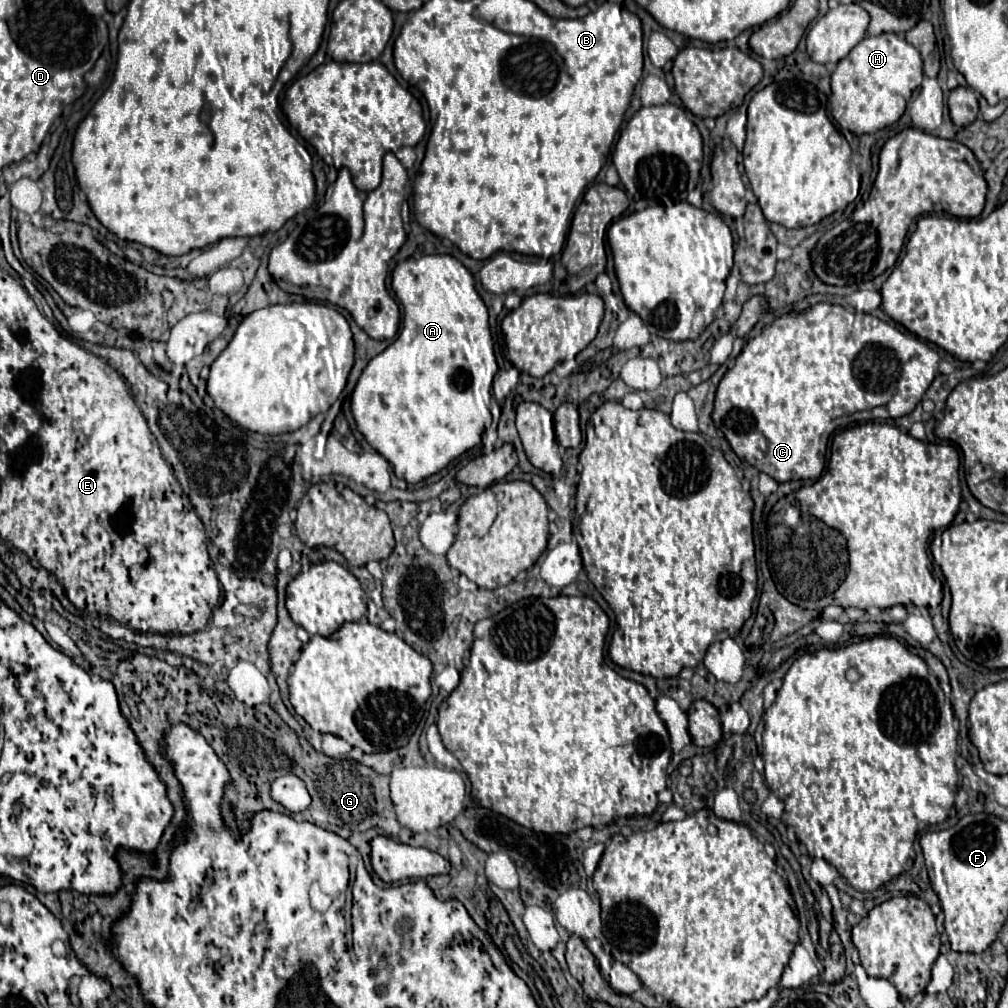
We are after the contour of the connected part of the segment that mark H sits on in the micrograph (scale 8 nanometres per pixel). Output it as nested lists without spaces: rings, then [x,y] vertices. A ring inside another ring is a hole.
[[[895,33],[865,37],[851,53],[837,63],[831,75],[831,115],[851,133],[873,133],[895,123],[911,93],[921,85],[923,61],[919,51]]]

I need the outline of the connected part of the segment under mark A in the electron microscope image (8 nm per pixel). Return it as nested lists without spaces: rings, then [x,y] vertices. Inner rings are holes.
[[[423,255],[419,259],[405,259],[393,269],[391,287],[393,287],[395,297],[399,297],[399,301],[403,305],[403,329],[401,329],[399,337],[383,353],[373,357],[367,363],[367,367],[363,369],[359,381],[357,381],[357,387],[353,389],[353,395],[351,395],[351,411],[353,411],[353,417],[355,417],[357,429],[363,433],[367,443],[393,465],[393,473],[399,479],[405,479],[407,483],[419,483],[421,479],[427,479],[427,477],[439,473],[447,463],[451,463],[455,457],[469,451],[471,447],[475,447],[481,441],[481,435],[487,427],[487,421],[491,421],[491,413],[487,403],[485,403],[485,397],[489,397],[489,393],[491,393],[498,365],[495,355],[493,355],[493,340],[491,333],[489,333],[487,307],[481,301],[479,293],[475,291],[473,275],[455,257],[451,257],[451,255]]]

